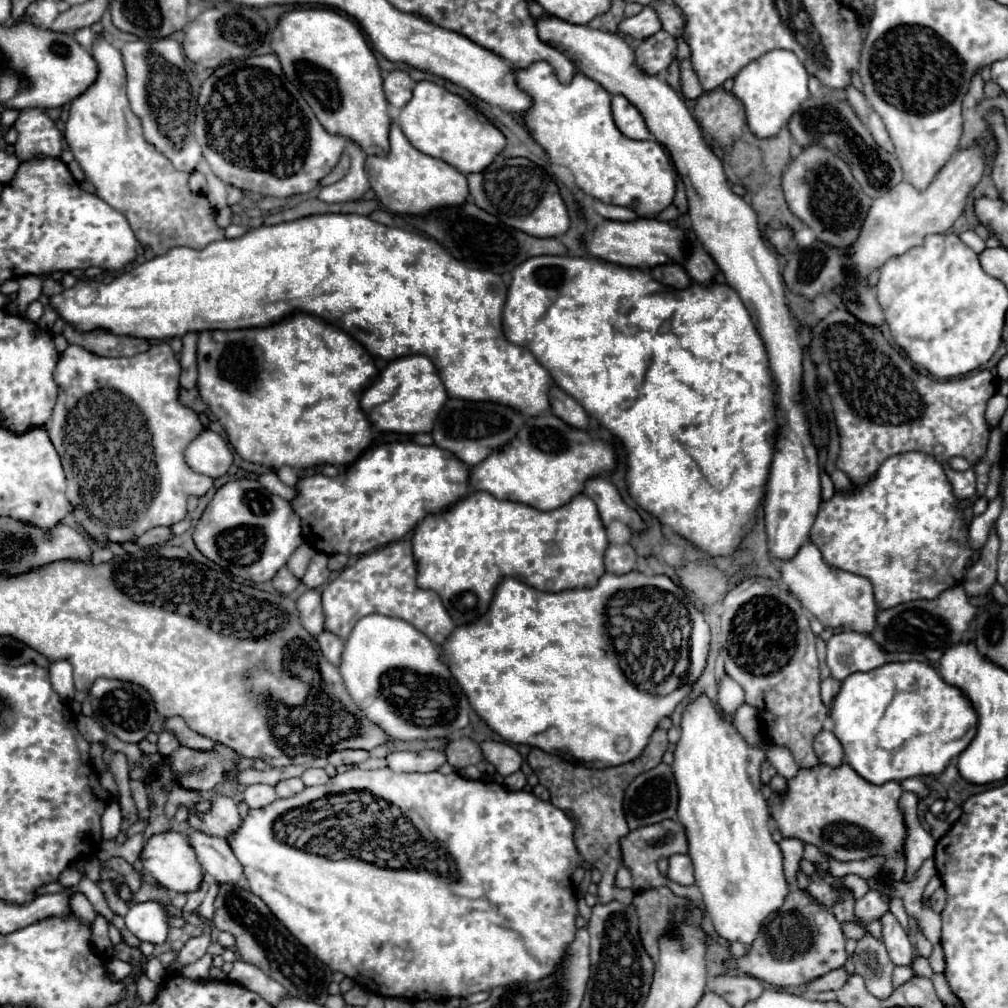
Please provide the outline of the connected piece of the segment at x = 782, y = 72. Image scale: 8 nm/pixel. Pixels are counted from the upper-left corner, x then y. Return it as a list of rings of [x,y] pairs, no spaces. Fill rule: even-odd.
[[[774,49],[760,59],[748,63],[736,77],[732,93],[740,99],[746,111],[746,121],[750,131],[758,139],[770,139],[788,125],[790,117],[808,99],[808,73],[792,51]]]

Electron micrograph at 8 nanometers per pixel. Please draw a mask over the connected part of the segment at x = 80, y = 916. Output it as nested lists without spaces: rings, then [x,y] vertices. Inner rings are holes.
[[[74,893],[72,899],[70,899],[70,905],[72,905],[72,911],[74,911],[78,921],[82,921],[84,925],[92,925],[94,923],[96,913],[92,909],[92,903],[82,893]]]

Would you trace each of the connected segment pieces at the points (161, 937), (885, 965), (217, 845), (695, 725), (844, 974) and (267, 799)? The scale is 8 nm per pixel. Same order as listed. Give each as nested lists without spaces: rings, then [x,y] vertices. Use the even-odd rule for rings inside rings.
[[[134,903],[124,917],[126,929],[136,935],[140,941],[164,943],[168,937],[168,923],[160,903]]]
[[[866,935],[858,941],[852,959],[856,965],[856,973],[866,981],[866,989],[874,997],[886,999],[892,995],[894,963],[890,963],[890,957],[886,955],[886,947],[882,941],[874,939],[872,935]]]
[[[190,831],[188,841],[204,873],[212,875],[220,883],[242,883],[244,881],[242,865],[238,863],[238,859],[234,859],[234,853],[230,851],[224,839],[212,837],[202,831]]]
[[[706,693],[698,695],[694,701],[690,701],[684,711],[682,711],[682,723],[680,723],[680,741],[676,743],[676,749],[674,749],[674,763],[672,763],[672,771],[674,771],[674,779],[676,779],[676,785],[678,785],[678,795],[680,795],[680,803],[678,803],[678,821],[686,827],[686,835],[688,835],[688,845],[690,845],[690,851],[688,855],[692,857],[692,863],[694,863],[694,877],[696,877],[696,885],[698,889],[702,891],[704,895],[704,903],[706,903],[706,909],[712,917],[712,923],[714,923],[714,929],[720,937],[728,939],[728,941],[740,941],[744,945],[752,945],[752,941],[756,939],[758,931],[760,931],[760,923],[772,913],[772,909],[778,909],[788,893],[788,883],[786,883],[786,877],[784,877],[784,871],[782,871],[782,851],[778,847],[778,843],[772,841],[770,837],[770,829],[768,829],[768,819],[770,819],[770,811],[768,811],[768,803],[760,791],[760,765],[762,761],[766,759],[766,751],[768,751],[770,745],[765,741],[762,741],[759,745],[748,745],[746,739],[736,731],[732,719],[720,715],[712,701],[708,699]]]
[[[836,969],[836,971],[830,971],[830,973],[822,975],[822,979],[816,979],[814,983],[810,983],[808,989],[812,989],[812,991],[840,989],[848,981],[848,977],[850,977],[850,973],[846,969]]]
[[[248,785],[244,789],[244,801],[248,803],[250,809],[266,807],[274,799],[278,799],[278,795],[276,795],[276,791],[274,791],[272,785]]]

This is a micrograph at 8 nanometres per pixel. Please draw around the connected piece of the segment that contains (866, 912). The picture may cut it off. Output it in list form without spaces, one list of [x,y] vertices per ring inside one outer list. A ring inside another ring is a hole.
[[[868,891],[862,899],[856,901],[856,917],[862,921],[880,919],[888,911],[888,897],[880,891]]]

